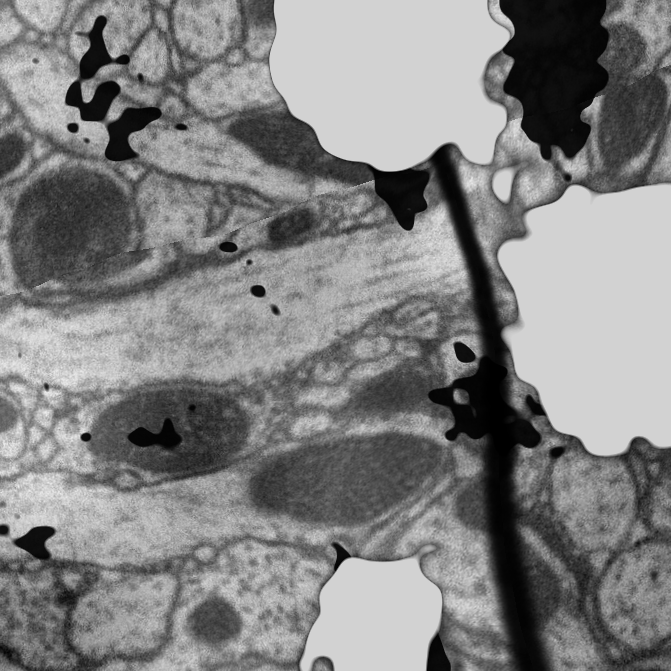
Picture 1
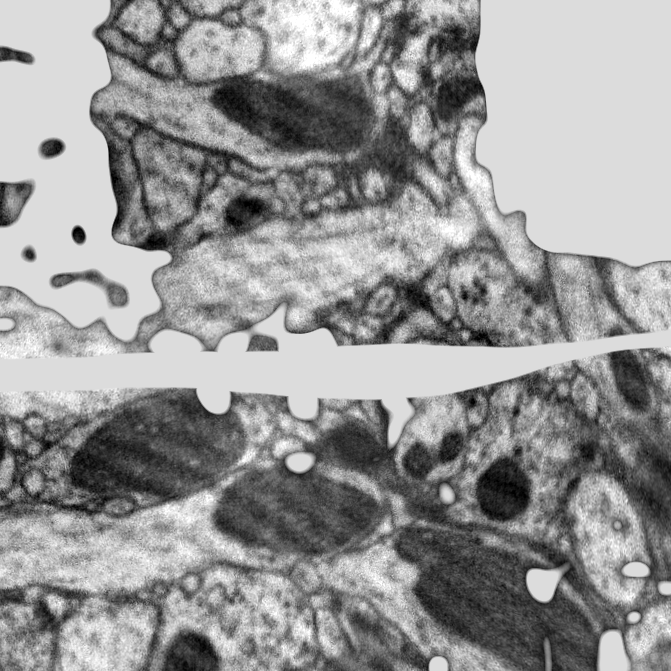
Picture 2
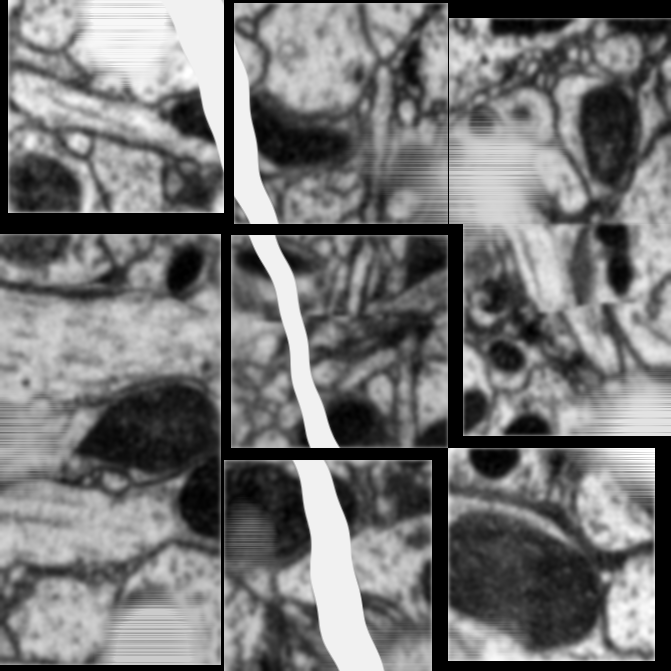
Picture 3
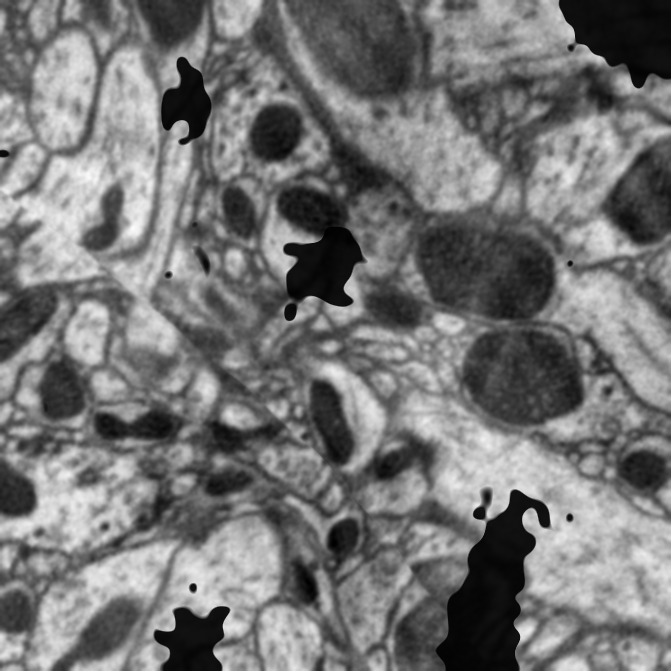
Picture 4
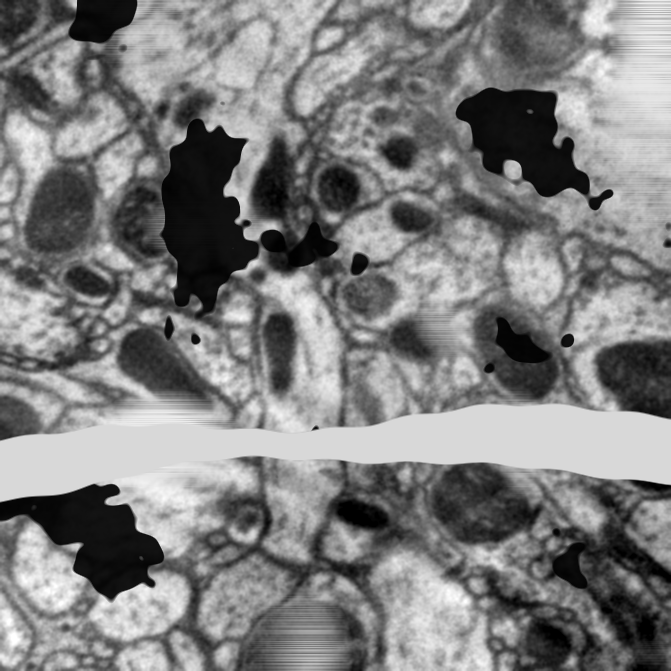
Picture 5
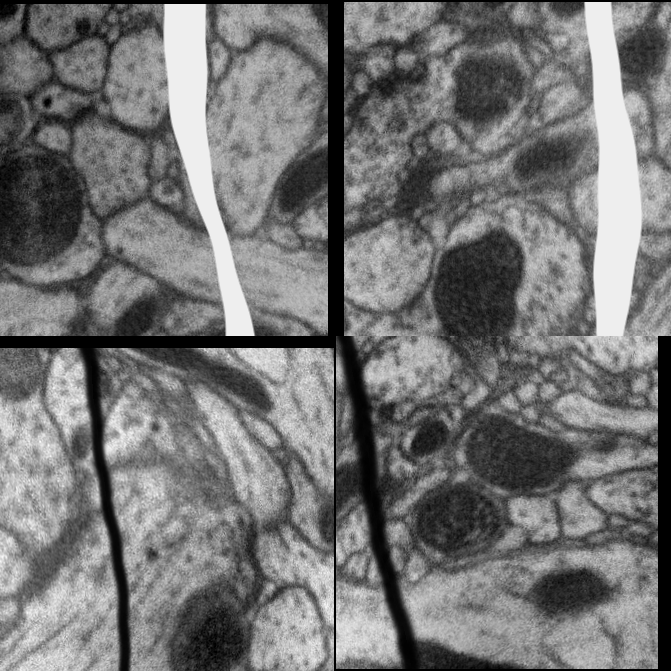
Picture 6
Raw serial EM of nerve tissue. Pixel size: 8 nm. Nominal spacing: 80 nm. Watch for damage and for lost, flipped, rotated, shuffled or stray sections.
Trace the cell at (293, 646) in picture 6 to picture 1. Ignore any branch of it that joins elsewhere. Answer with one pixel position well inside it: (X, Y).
(646, 592)

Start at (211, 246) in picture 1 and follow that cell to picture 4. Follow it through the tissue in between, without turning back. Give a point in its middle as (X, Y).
(363, 606)

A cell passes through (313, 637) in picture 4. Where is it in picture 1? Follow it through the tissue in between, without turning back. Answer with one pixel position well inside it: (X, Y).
(218, 90)

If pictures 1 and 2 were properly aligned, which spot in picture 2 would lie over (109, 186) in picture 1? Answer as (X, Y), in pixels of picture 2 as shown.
(116, 144)

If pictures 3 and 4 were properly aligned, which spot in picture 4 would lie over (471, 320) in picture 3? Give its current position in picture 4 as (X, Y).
(244, 268)

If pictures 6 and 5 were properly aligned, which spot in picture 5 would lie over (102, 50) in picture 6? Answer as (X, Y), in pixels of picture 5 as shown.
(128, 661)

